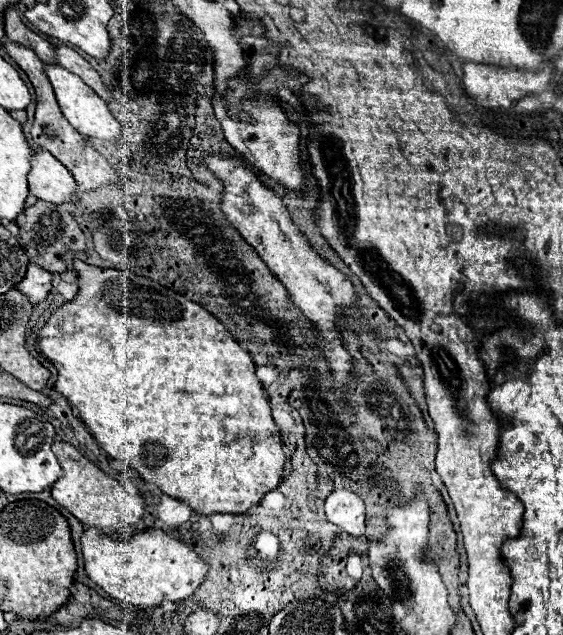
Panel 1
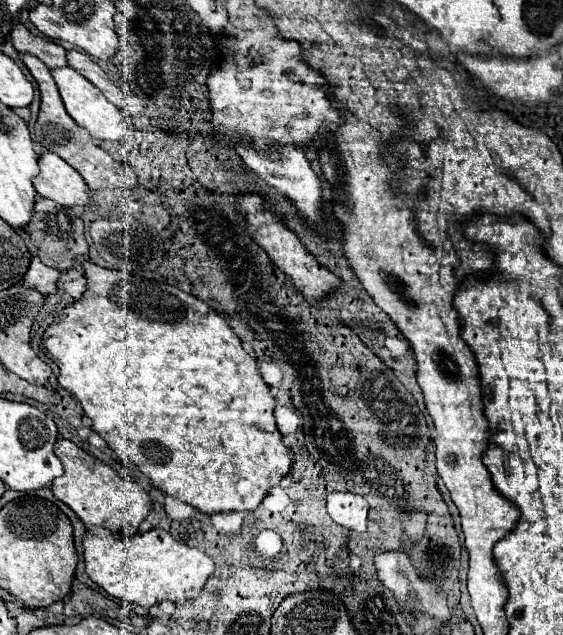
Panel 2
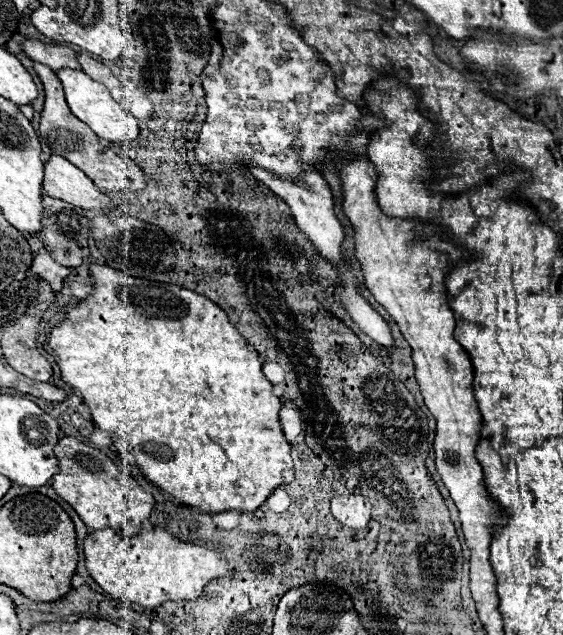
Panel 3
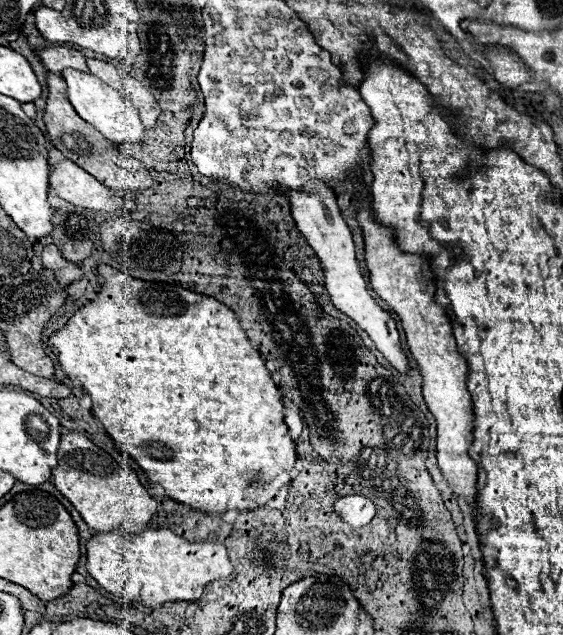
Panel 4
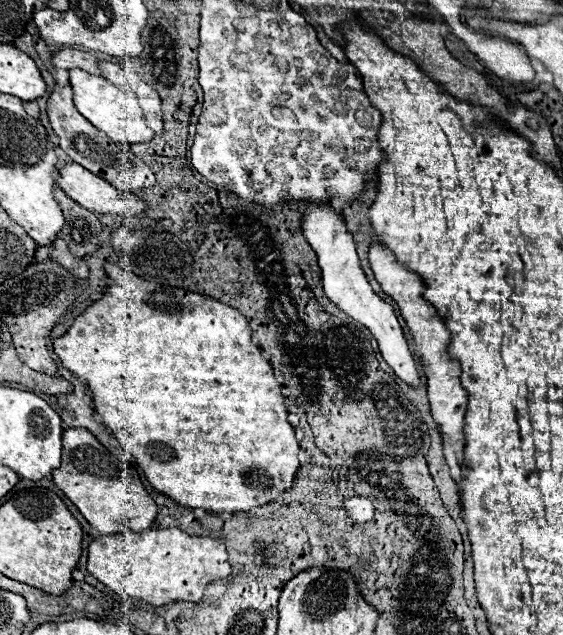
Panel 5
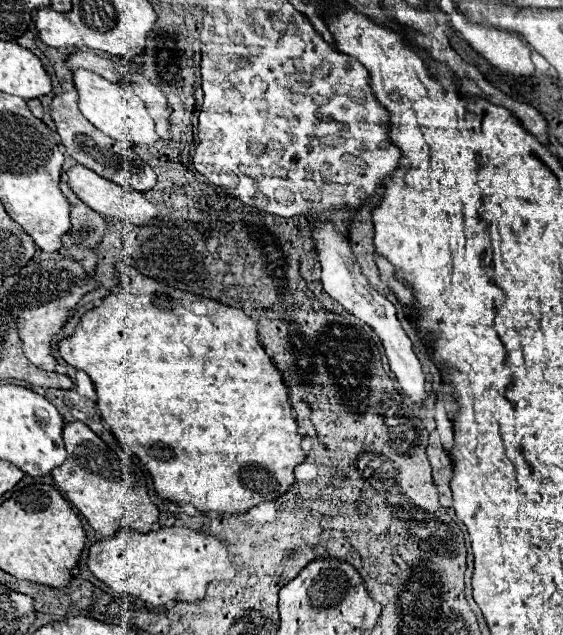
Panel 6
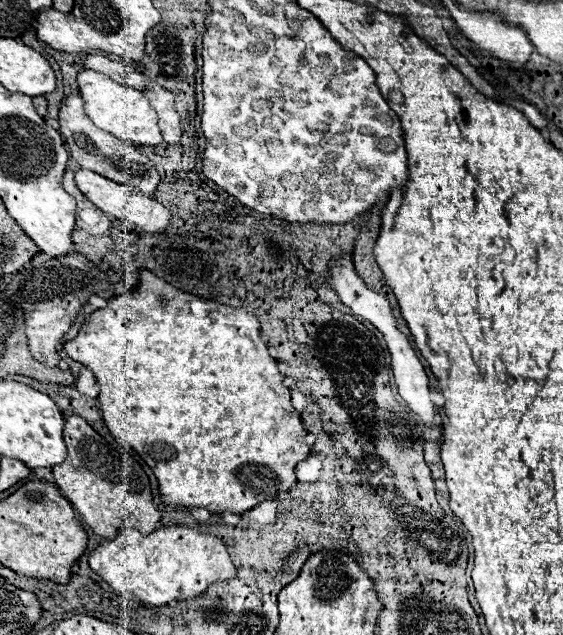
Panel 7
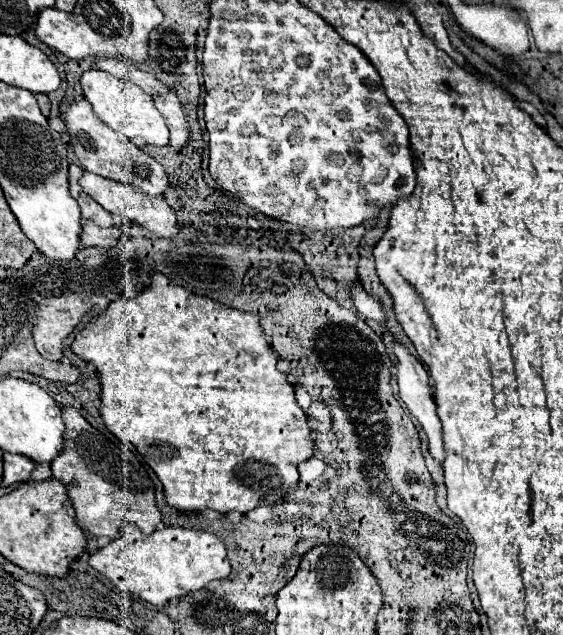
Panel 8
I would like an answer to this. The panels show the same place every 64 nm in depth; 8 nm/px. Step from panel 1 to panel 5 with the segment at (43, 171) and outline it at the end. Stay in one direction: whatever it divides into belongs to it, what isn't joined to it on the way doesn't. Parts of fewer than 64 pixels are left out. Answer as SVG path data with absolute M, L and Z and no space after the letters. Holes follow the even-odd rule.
M72 162L58 170L60 176L56 184L80 206L96 214L118 214L124 220L140 218L146 212L146 202L142 202L132 192L118 192L112 184L106 184L100 176Z

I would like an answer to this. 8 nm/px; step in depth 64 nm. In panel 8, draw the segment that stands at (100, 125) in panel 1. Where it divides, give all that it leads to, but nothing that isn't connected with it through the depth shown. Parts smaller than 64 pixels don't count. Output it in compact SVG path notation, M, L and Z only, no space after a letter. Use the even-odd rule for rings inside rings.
M88 70L80 78L84 98L92 104L94 112L100 116L102 122L106 122L110 128L118 130L122 136L134 140L134 142L144 142L152 146L168 146L170 132L166 128L166 122L162 114L156 108L156 102L150 94L146 94L142 88L132 84L130 80L116 78L108 72L102 70Z

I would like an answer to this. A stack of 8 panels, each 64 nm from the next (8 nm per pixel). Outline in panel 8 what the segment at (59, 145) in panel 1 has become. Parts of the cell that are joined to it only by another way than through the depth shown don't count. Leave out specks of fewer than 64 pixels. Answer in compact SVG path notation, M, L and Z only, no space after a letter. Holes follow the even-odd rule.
M76 100L74 104L70 104L70 108L66 110L66 126L72 138L70 144L76 156L80 158L84 170L90 170L110 180L134 184L150 196L160 196L170 188L170 178L164 166L158 164L154 158L150 158L146 152L142 152L132 140L120 136L110 126L102 124L86 100Z

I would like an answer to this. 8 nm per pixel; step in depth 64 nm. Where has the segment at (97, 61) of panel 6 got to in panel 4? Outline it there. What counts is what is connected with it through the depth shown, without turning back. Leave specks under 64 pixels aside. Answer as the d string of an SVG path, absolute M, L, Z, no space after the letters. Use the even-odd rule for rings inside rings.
M44 48L38 52L38 56L50 72L62 72L66 68L76 68L80 72L88 72L86 56L72 48Z

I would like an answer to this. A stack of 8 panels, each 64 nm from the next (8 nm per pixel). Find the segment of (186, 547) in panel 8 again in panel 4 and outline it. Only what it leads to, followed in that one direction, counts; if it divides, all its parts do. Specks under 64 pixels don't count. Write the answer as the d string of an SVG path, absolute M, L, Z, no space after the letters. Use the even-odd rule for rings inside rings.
M170 528L144 530L140 534L102 532L92 536L86 550L86 568L102 588L152 608L162 606L164 602L198 600L206 584L232 574L232 564L222 544L188 542Z

